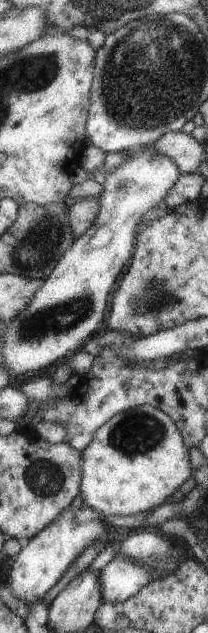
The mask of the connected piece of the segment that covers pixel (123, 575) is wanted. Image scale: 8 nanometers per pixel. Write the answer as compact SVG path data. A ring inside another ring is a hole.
M115 555L98 574L102 601L108 603L125 601L149 581L154 581L154 577L150 577L148 569L140 563L134 563L126 555Z

